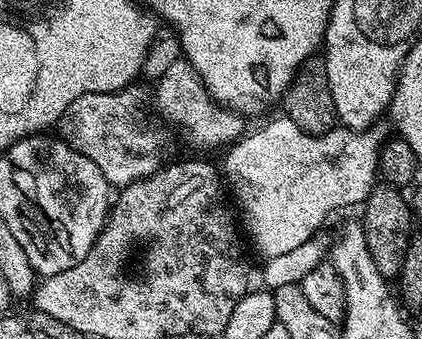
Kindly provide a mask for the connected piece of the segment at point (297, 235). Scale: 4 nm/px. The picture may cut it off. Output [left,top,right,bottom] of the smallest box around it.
[221,114,381,260]

